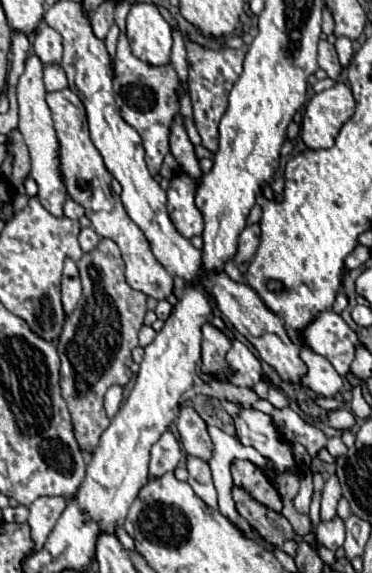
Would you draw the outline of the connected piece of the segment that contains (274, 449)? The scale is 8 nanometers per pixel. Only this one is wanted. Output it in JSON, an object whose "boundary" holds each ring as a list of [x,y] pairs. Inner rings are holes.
{"boundary":[[[243,408],[241,416],[235,418],[235,428],[239,440],[267,456],[267,460],[277,472],[295,470],[297,464],[293,460],[291,448],[277,432],[271,416],[253,408]]]}

